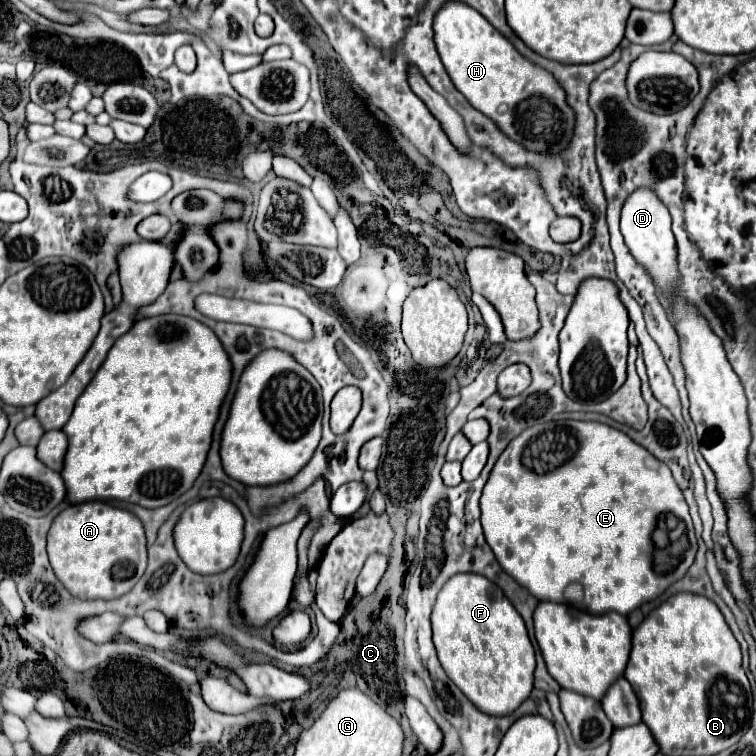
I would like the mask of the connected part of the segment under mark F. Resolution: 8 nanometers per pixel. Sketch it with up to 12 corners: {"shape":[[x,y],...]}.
{"shape":[[450,577],[432,609],[444,673],[486,715],[530,695],[522,617],[496,583]]}

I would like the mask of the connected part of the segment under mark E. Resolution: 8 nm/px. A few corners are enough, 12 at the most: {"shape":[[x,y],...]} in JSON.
{"shape":[[594,421],[524,429],[480,497],[500,567],[628,615],[692,565],[670,469]]}

